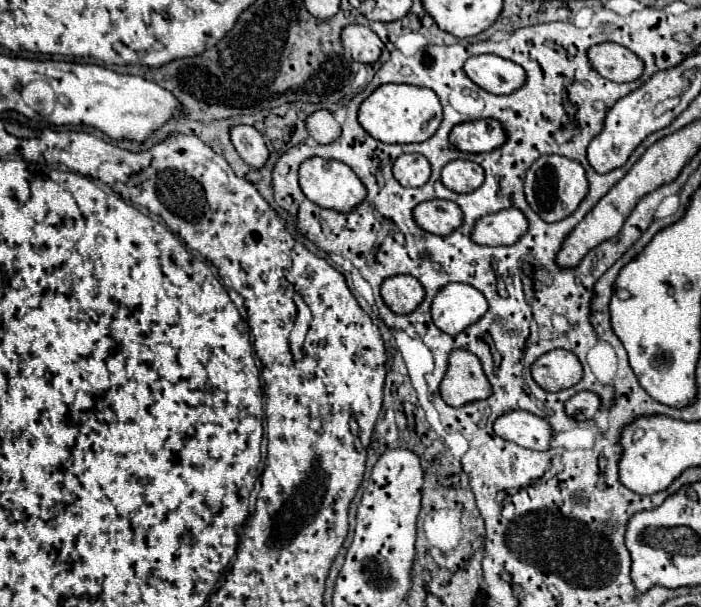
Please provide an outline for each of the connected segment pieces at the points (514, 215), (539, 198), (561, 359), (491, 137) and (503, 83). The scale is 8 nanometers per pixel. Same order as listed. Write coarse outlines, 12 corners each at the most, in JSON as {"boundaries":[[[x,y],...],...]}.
{"boundaries":[[[517,207],[481,217],[471,239],[513,245],[527,233]],[[563,155],[527,169],[525,195],[549,223],[587,195],[585,169]],[[553,349],[533,363],[531,373],[545,391],[581,381],[575,353]],[[497,119],[455,125],[449,139],[459,151],[487,153],[507,135]],[[473,55],[467,77],[495,95],[523,87],[521,65],[497,55]]]}

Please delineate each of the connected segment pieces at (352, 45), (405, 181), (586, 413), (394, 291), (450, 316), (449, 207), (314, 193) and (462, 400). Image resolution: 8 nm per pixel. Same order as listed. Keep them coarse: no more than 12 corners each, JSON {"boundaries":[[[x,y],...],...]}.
{"boundaries":[[[363,25],[341,33],[345,51],[359,63],[375,63],[381,39]],[[405,153],[393,163],[403,187],[421,187],[431,165],[419,153]],[[593,391],[575,393],[567,403],[567,415],[577,421],[593,419],[601,399]],[[411,275],[383,281],[381,295],[393,313],[411,313],[425,289]],[[449,283],[431,305],[433,323],[457,335],[487,313],[481,291]],[[433,199],[415,207],[415,221],[435,235],[463,223],[453,201]],[[307,159],[303,193],[315,205],[349,213],[367,189],[335,159]],[[463,349],[451,353],[439,389],[451,407],[491,395],[481,361]]]}

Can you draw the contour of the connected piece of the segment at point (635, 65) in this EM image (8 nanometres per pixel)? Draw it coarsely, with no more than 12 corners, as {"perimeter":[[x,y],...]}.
{"perimeter":[[617,43],[589,49],[591,65],[609,81],[627,83],[643,61]]}

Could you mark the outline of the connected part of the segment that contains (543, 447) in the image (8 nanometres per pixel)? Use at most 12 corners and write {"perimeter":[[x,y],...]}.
{"perimeter":[[527,411],[501,415],[499,437],[535,451],[553,439],[549,421]]}

